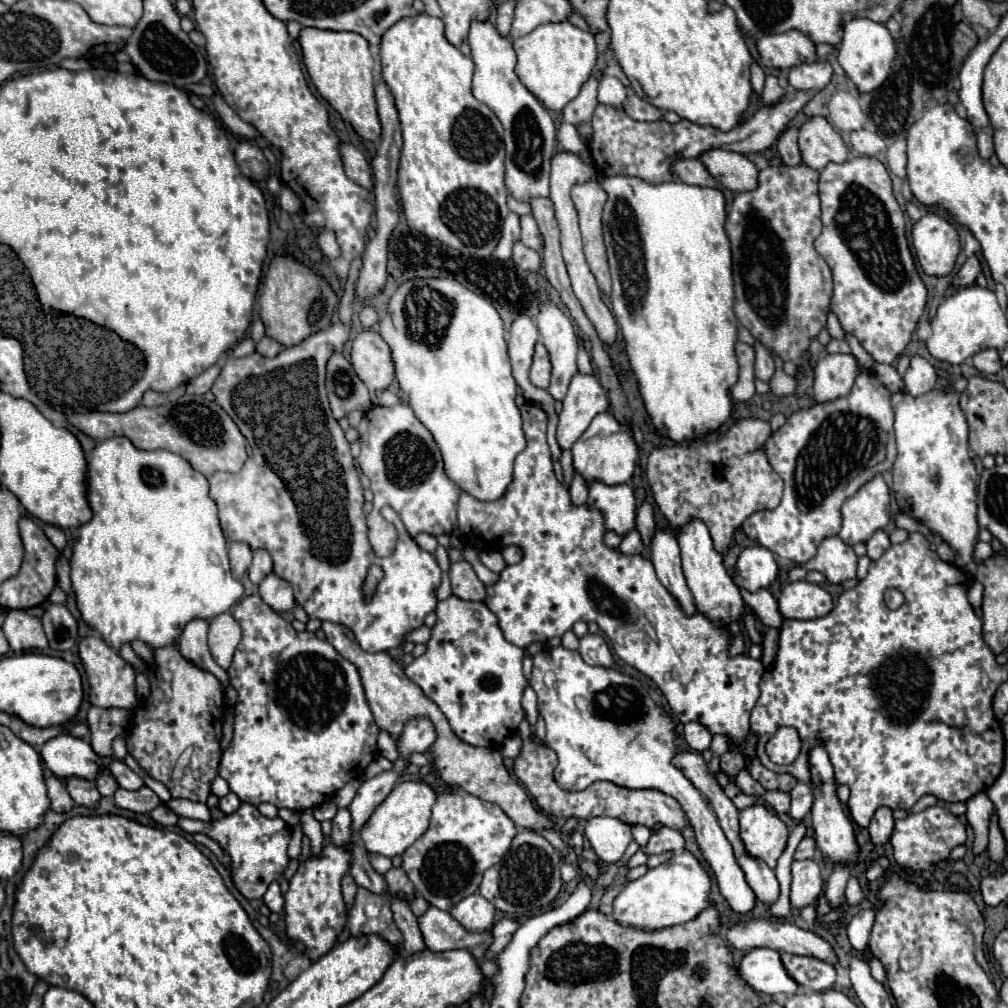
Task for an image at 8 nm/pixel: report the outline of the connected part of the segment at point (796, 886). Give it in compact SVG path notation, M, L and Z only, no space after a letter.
M813 859L793 861L791 875L793 875L791 907L803 909L805 905L815 903L819 893L823 891L823 883L825 883L819 863L813 861Z

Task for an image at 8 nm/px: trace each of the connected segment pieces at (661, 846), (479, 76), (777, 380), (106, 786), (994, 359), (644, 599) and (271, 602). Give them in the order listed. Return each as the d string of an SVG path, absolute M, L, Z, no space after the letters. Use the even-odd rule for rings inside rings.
M659 827L653 831L645 853L663 853L663 851L683 851L685 849L685 839L679 831L669 829L669 827Z
M473 21L469 29L469 45L471 57L475 63L473 73L473 95L477 101L485 103L505 127L505 183L509 193L519 201L529 201L533 197L549 195L549 173L551 173L551 157L555 155L555 125L549 117L543 103L529 93L519 77L515 75L515 51L509 39L501 37L495 31L491 21Z
M775 357L775 363L777 363L777 371L771 377L771 381L769 381L771 393L777 395L777 397L781 397L781 395L793 395L795 387L797 387L795 379L783 371L783 361L779 357Z
M103 767L101 775L95 779L95 785L97 785L99 793L101 793L101 795L105 795L105 797L113 797L113 793L119 789L119 785L117 785L115 777L111 775L111 771L109 771L107 767Z
M983 349L977 355L973 355L973 365L979 373L997 373L1001 369L1001 359L997 349Z
M523 403L523 431L527 435L527 449L517 455L515 459L515 473L507 493L493 501L483 503L467 493L461 493L459 499L459 525L461 537L475 549L489 549L489 547L503 547L517 545L523 549L523 559L515 565L509 565L501 571L499 581L487 587L485 605L497 615L499 627L507 641L517 647L527 647L535 641L545 643L551 637L561 637L565 631L573 627L575 621L595 621L611 639L615 653L639 673L649 677L669 701L669 707L679 717L681 723L701 721L713 735L727 733L731 735L731 743L741 743L749 733L749 715L759 699L759 681L765 673L761 661L751 657L731 657L731 631L719 621L707 619L703 613L687 615L675 597L661 585L655 575L653 563L643 555L623 555L619 549L605 545L605 525L603 513L587 503L573 505L569 497L569 489L565 483L557 481L551 463L551 451L547 445L547 415L539 405ZM641 617L649 621L649 627L641 627L637 631L645 631L647 639L629 641L623 637L623 645L617 641L617 629L623 625L633 625Z
M269 573L265 577L265 581L259 583L259 595L277 613L291 611L293 605L295 605L291 583L281 579L281 577L277 577L275 573Z

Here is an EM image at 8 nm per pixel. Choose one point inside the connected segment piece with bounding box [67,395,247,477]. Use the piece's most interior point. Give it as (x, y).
(200, 431)

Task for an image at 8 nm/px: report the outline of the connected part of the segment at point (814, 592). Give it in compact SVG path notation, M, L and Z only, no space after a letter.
M793 581L783 585L777 603L779 613L785 619L817 619L833 609L831 595L809 581Z

